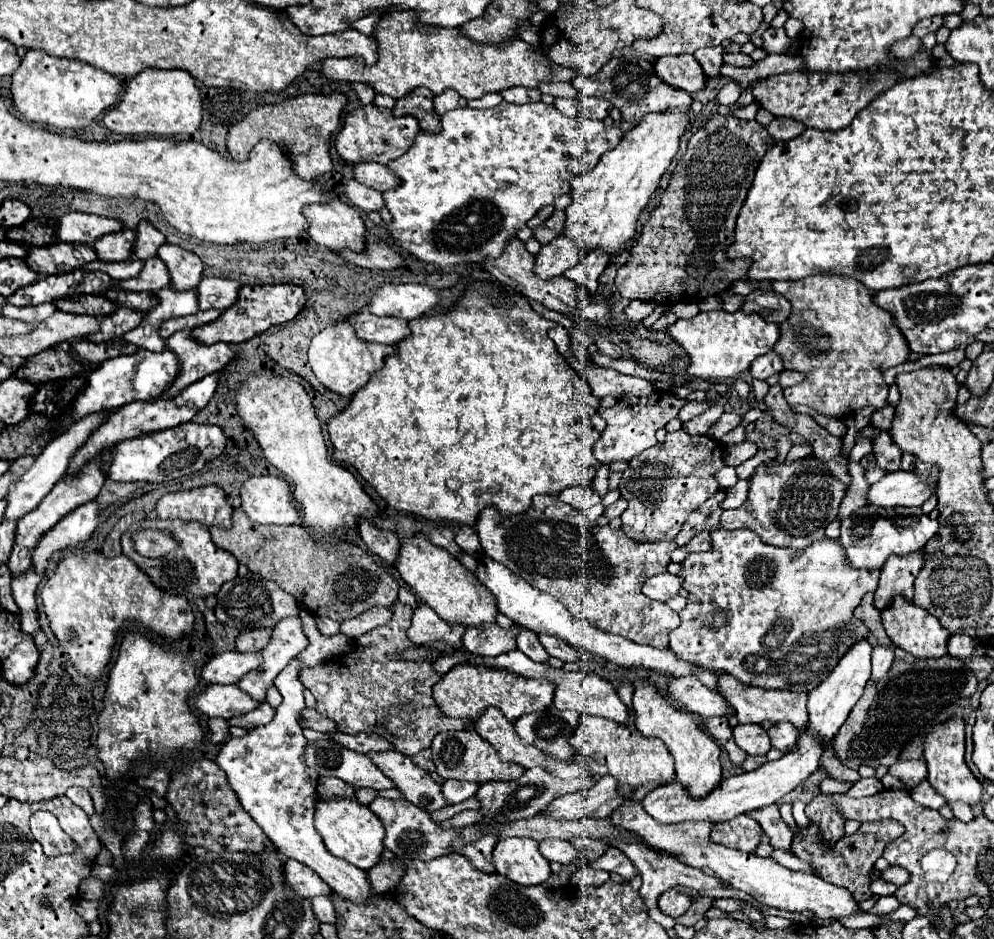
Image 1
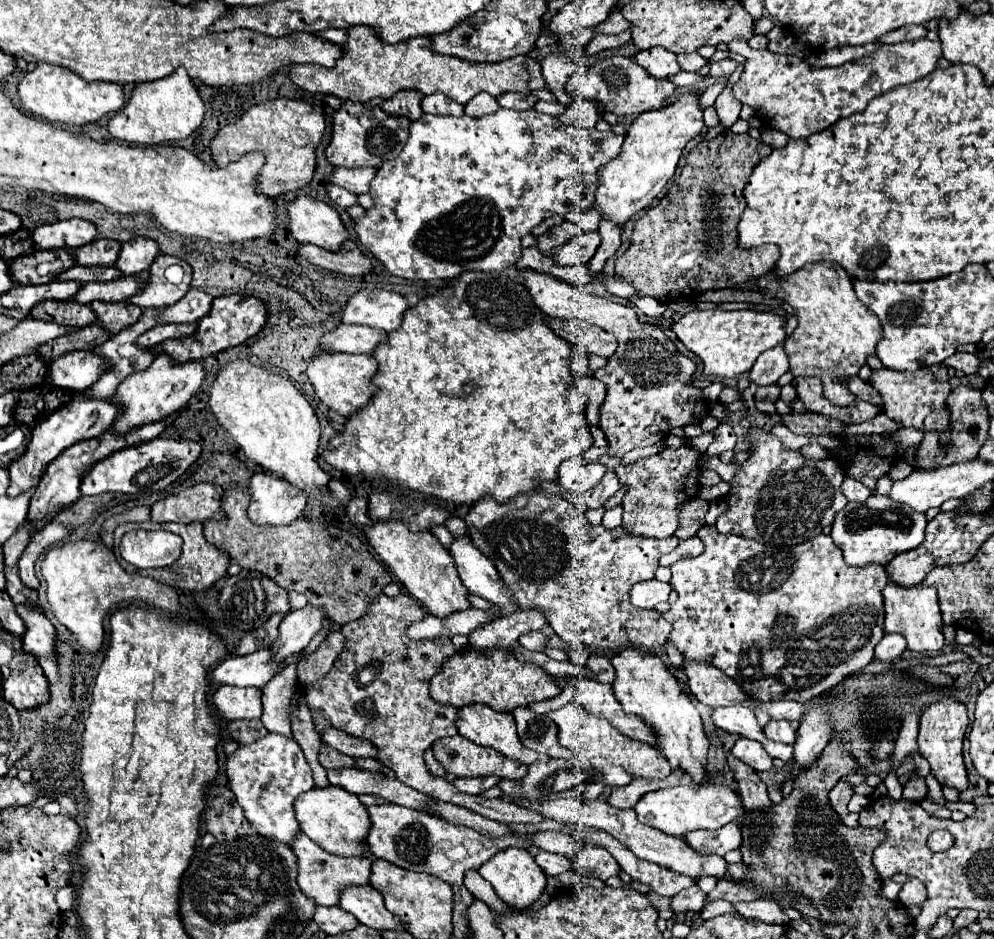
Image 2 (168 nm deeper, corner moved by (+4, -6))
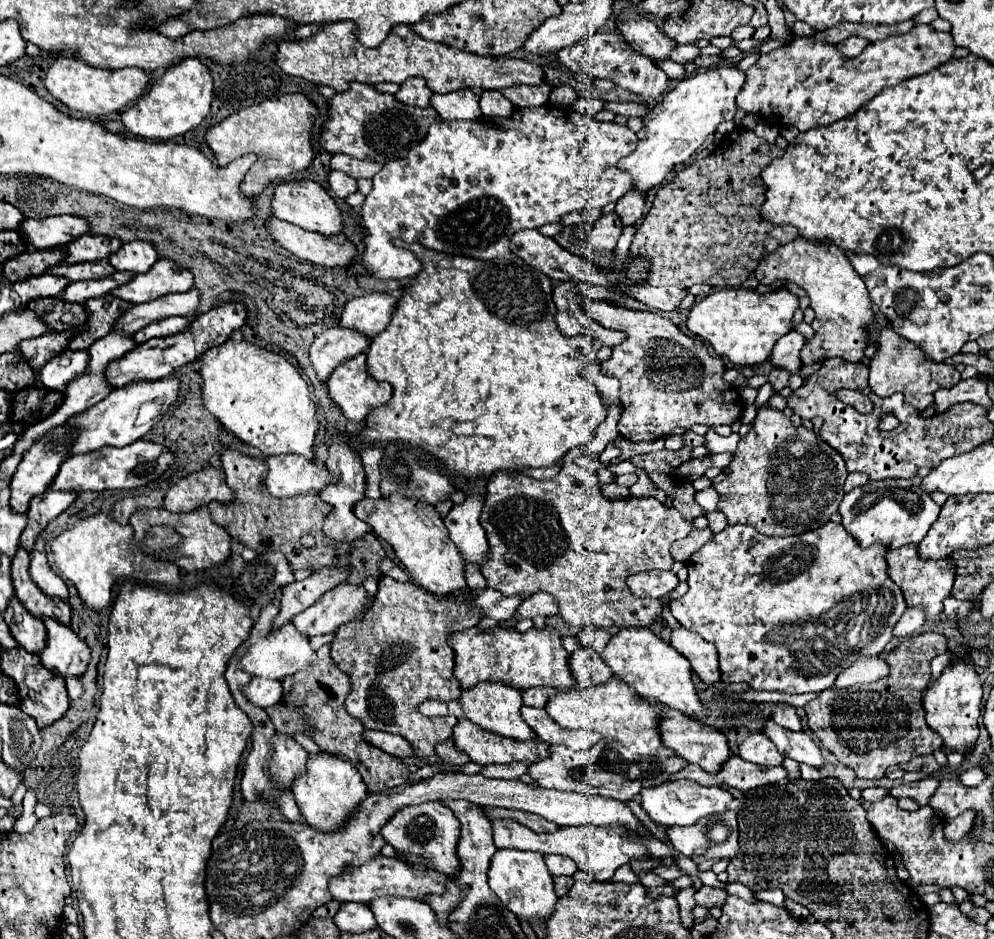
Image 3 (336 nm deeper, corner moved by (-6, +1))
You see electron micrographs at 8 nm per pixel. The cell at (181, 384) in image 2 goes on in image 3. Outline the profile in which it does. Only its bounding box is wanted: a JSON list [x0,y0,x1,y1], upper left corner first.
[66,378,180,454]

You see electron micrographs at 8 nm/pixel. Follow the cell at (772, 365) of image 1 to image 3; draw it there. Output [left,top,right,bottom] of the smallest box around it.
[772,330,804,374]

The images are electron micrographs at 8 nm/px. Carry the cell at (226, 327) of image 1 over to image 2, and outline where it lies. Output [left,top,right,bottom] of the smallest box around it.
[150,295,268,363]

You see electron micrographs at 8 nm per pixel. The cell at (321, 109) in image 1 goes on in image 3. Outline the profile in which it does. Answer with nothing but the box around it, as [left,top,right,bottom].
[204,94,318,196]

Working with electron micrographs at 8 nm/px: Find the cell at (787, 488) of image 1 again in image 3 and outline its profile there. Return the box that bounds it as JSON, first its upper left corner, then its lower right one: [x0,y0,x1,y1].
[714,404,848,536]

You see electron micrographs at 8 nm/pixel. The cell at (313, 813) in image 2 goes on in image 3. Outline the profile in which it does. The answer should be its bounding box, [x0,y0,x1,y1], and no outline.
[292,752,368,832]

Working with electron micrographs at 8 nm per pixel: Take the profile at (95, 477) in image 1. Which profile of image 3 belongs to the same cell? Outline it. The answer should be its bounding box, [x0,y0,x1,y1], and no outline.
[12,548,72,626]

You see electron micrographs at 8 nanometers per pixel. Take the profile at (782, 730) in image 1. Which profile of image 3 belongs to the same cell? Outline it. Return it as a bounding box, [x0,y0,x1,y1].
[770,704,802,732]

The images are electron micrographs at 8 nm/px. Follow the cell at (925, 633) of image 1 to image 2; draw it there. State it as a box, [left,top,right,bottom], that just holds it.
[882,583,944,655]

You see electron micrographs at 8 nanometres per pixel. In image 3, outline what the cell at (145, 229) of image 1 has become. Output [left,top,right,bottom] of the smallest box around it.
[108,240,158,274]

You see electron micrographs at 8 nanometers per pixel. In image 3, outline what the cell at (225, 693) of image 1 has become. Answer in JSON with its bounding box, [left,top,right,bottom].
[244,676,282,708]

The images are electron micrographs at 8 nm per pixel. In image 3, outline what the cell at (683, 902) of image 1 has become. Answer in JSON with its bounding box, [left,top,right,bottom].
[696,886,726,908]

